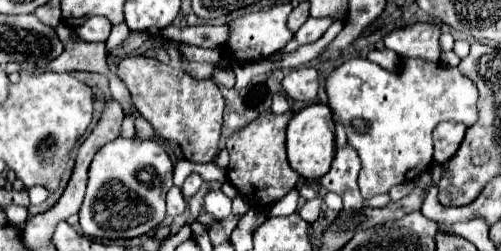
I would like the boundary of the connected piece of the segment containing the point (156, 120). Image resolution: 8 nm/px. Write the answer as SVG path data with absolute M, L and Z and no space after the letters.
M128 56L120 60L116 74L130 90L138 112L162 138L178 142L186 160L212 162L212 158L216 158L226 100L212 80L190 80L182 70L146 56Z

